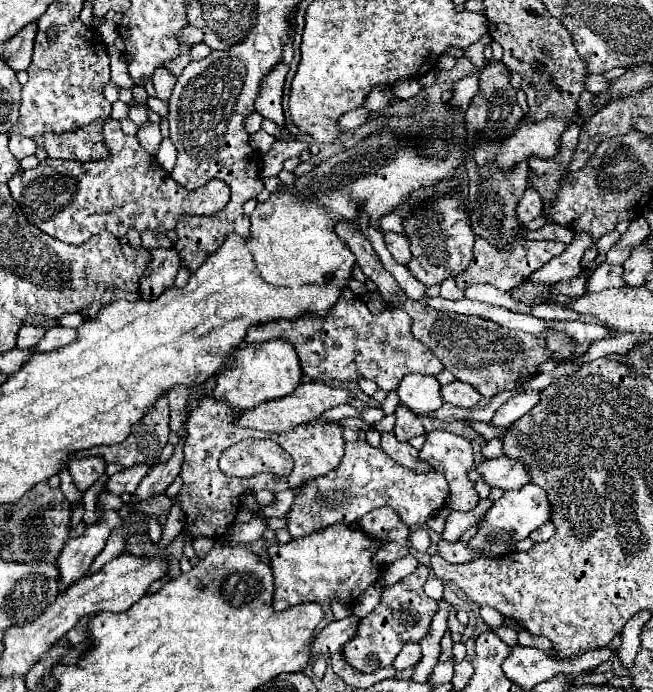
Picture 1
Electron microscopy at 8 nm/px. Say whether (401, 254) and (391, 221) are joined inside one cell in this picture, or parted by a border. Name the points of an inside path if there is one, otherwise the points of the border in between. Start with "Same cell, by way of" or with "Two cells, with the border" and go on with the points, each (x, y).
Two cells, with the border (382, 231), (391, 231), (395, 234), (406, 235)

